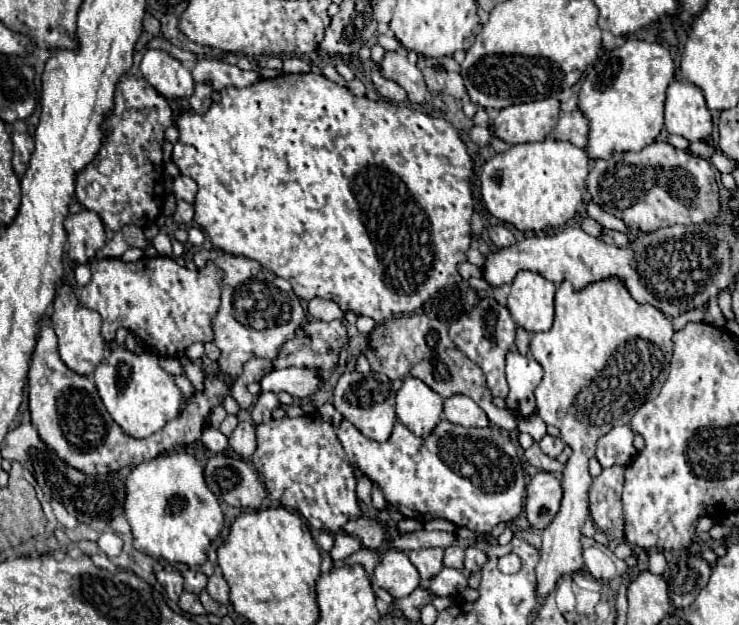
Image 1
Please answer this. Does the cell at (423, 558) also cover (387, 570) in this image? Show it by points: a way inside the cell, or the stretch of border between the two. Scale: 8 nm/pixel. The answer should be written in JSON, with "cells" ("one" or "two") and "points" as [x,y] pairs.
{"cells":"two","points":[[407,552],[410,561],[414,564],[414,567],[416,567],[418,573],[420,574],[422,585]]}

